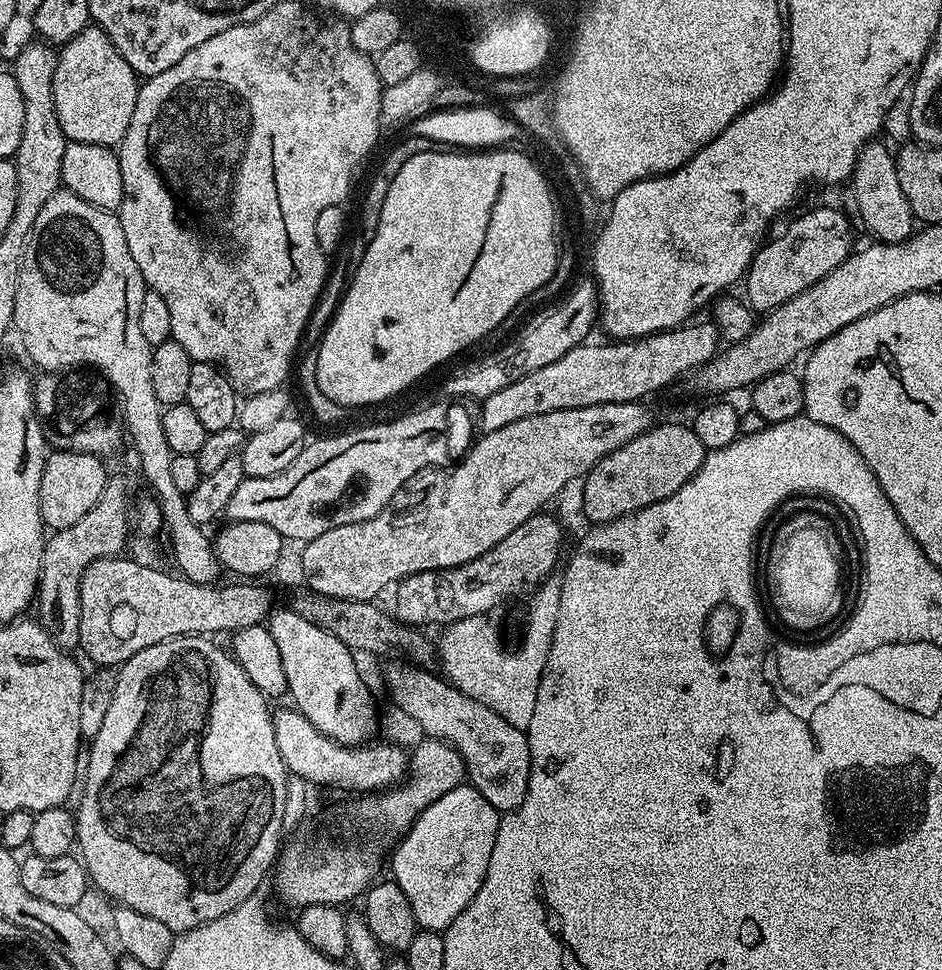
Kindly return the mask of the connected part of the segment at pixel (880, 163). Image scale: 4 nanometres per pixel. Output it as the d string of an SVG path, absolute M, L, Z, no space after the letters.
M869 142L858 154L856 165L850 177L852 196L856 199L856 208L860 211L860 220L873 232L877 241L897 244L908 239L914 231L914 217L902 186L898 186L898 170L893 149L881 142Z

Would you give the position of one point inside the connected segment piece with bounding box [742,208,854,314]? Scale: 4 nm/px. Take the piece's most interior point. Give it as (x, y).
(820, 239)

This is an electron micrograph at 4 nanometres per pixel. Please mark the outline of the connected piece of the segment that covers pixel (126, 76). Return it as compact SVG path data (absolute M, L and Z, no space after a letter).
M83 28L59 49L54 70L54 110L58 110L58 122L70 142L119 146L130 118L134 118L139 93L136 72L130 70L130 62L118 54L102 29Z

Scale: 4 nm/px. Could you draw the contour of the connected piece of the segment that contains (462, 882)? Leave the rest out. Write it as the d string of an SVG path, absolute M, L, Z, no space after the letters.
M475 790L469 791L469 796L453 794L438 798L412 824L412 827L399 837L396 853L392 856L391 879L402 888L402 892L409 899L414 918L421 929L430 932L443 933L445 928L470 906L474 894L482 886L486 878L486 870L490 866L490 854L494 854L494 838L498 827L498 813L494 806L482 798L482 794Z

